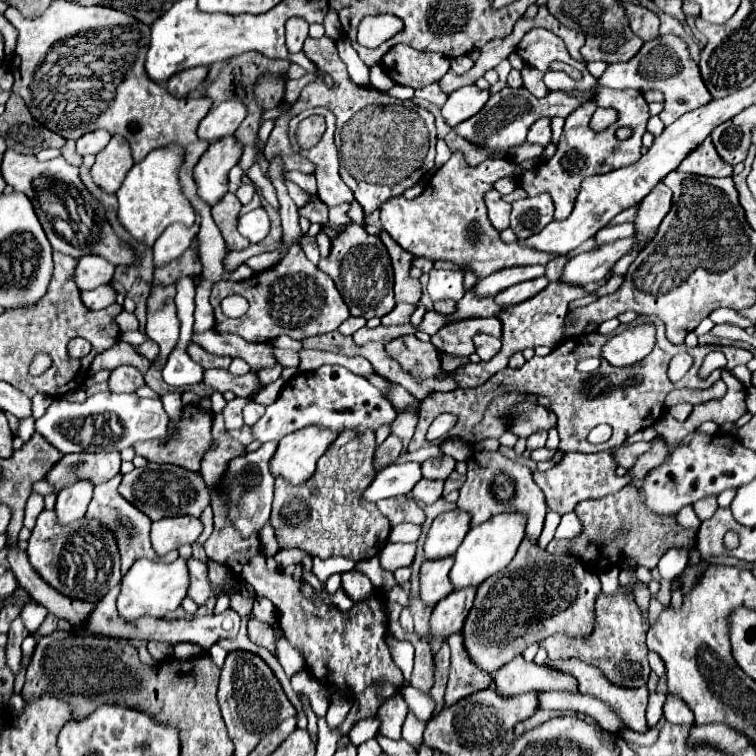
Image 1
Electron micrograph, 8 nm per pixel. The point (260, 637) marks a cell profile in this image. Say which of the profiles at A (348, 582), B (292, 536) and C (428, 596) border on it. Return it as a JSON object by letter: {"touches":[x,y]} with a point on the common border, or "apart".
{"A":"apart","B":"apart","C":"apart"}

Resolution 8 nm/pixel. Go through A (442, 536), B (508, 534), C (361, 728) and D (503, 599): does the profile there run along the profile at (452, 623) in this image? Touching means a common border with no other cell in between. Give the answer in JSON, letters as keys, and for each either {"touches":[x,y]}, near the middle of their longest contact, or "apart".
{"A":"apart","B":{"touches":[465,587]},"C":"apart","D":{"touches":[470,609]}}

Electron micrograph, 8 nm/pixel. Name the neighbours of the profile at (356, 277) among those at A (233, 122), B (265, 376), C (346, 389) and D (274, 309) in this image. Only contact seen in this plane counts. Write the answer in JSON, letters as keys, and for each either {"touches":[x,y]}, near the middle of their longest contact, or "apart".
{"A":"apart","B":"apart","C":"apart","D":{"touches":[335,287]}}

